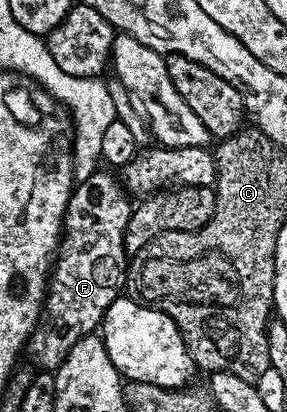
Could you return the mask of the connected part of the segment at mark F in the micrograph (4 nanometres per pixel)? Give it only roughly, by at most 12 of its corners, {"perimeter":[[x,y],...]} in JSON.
{"perimeter":[[117,178],[73,188],[26,357],[55,371],[126,281]]}

